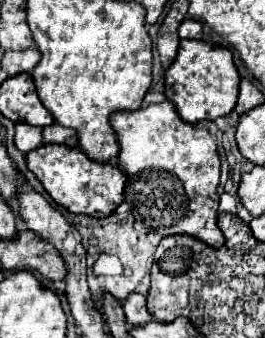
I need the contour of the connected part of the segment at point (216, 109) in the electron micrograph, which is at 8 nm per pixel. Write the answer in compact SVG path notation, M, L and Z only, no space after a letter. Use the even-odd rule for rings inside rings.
M183 40L175 62L165 72L165 96L175 104L179 116L185 122L195 124L199 120L215 120L227 116L237 104L239 82L241 76L229 48L205 40Z

